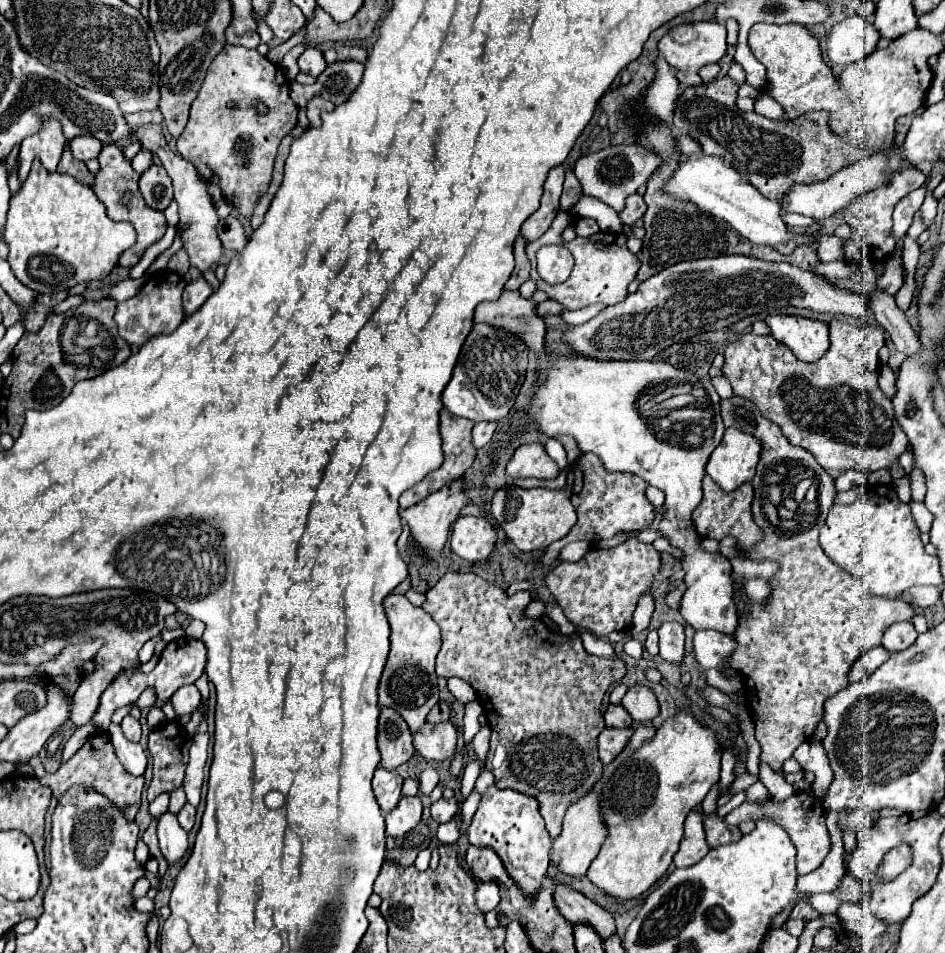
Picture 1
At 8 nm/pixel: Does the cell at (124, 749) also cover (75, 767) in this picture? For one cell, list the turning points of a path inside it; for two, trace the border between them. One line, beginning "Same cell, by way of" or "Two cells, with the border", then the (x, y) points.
Two cells, with the border (106, 732), (108, 732), (109, 739), (113, 744), (115, 755), (125, 768), (125, 771), (128, 771), (131, 775), (143, 776)

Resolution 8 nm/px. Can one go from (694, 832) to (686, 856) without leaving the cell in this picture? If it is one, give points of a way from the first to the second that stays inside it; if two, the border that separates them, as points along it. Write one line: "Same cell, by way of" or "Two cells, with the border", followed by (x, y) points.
Same cell, by way of (693, 846)

